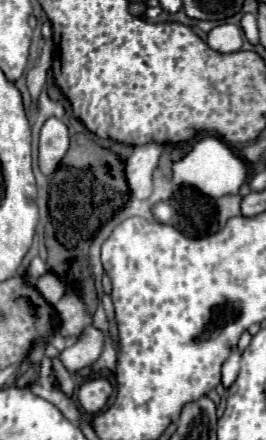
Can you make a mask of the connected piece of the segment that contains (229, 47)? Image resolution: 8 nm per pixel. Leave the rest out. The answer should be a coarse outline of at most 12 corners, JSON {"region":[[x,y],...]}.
{"region":[[234,24],[216,26],[208,46],[222,54],[242,48],[242,30]]}

